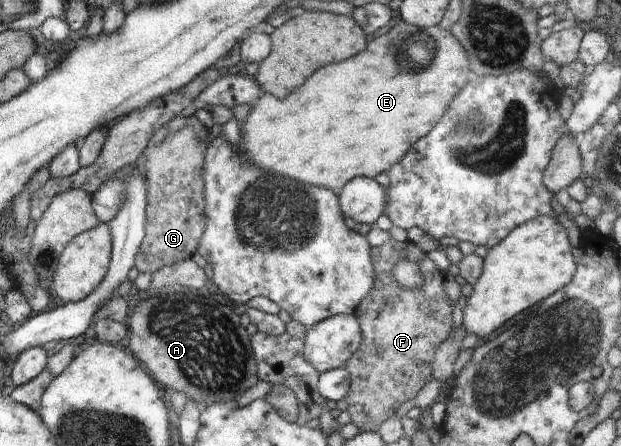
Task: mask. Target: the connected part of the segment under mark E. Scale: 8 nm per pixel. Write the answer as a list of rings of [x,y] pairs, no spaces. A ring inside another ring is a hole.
[[[401,20],[388,33],[369,37],[364,52],[319,68],[284,100],[263,92],[252,104],[244,125],[240,126],[245,153],[249,162],[262,170],[302,184],[330,188],[338,195],[352,178],[374,179],[402,160],[410,146],[438,124],[444,108],[450,106],[454,94],[458,96],[460,88],[468,82],[466,74],[466,50],[449,31],[440,26],[417,31],[413,25]]]

